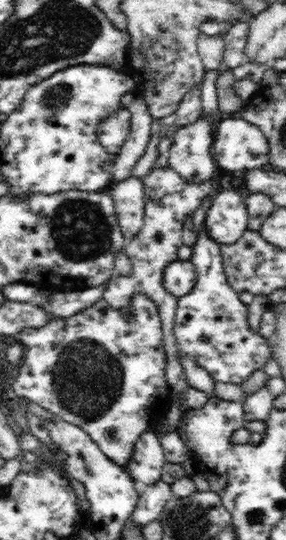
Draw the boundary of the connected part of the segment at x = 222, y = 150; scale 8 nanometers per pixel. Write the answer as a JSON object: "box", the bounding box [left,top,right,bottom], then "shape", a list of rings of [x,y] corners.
{"box":[213,117,270,175],"shape":[[[228,117],[213,132],[213,159],[228,175],[268,167],[270,154],[266,135],[246,119]]]}

